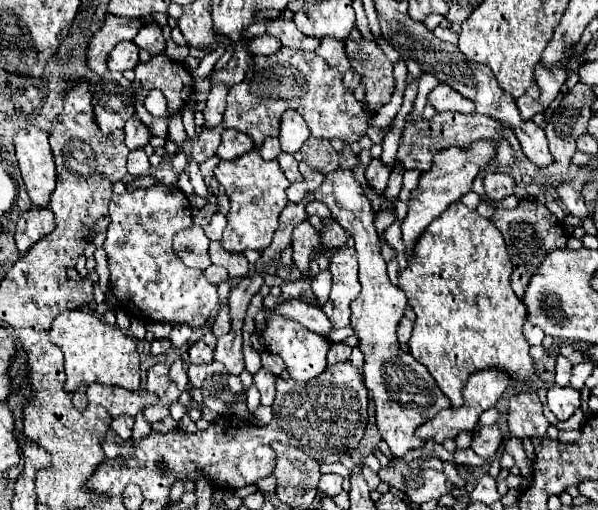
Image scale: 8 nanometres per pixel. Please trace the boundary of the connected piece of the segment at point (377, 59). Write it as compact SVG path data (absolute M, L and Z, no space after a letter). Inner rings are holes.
M346 39L344 49L348 61L352 63L352 71L360 75L360 83L366 89L364 93L368 107L378 111L390 101L390 95L394 91L390 59L384 55L374 39Z

